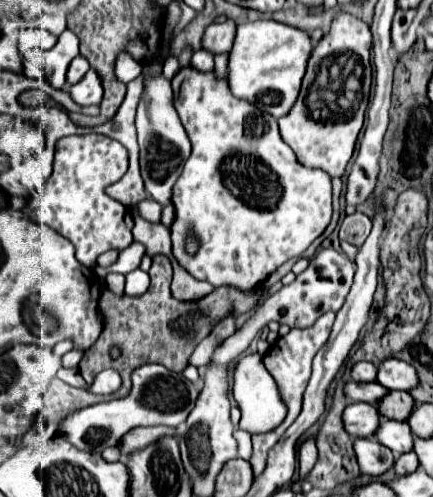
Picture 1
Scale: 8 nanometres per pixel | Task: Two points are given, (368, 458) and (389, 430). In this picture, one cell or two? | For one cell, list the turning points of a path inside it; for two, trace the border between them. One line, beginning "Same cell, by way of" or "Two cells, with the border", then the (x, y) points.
Two cells, with the border (374, 437), (379, 442), (381, 442), (383, 446), (387, 446), (387, 448), (390, 448), (396, 457)

